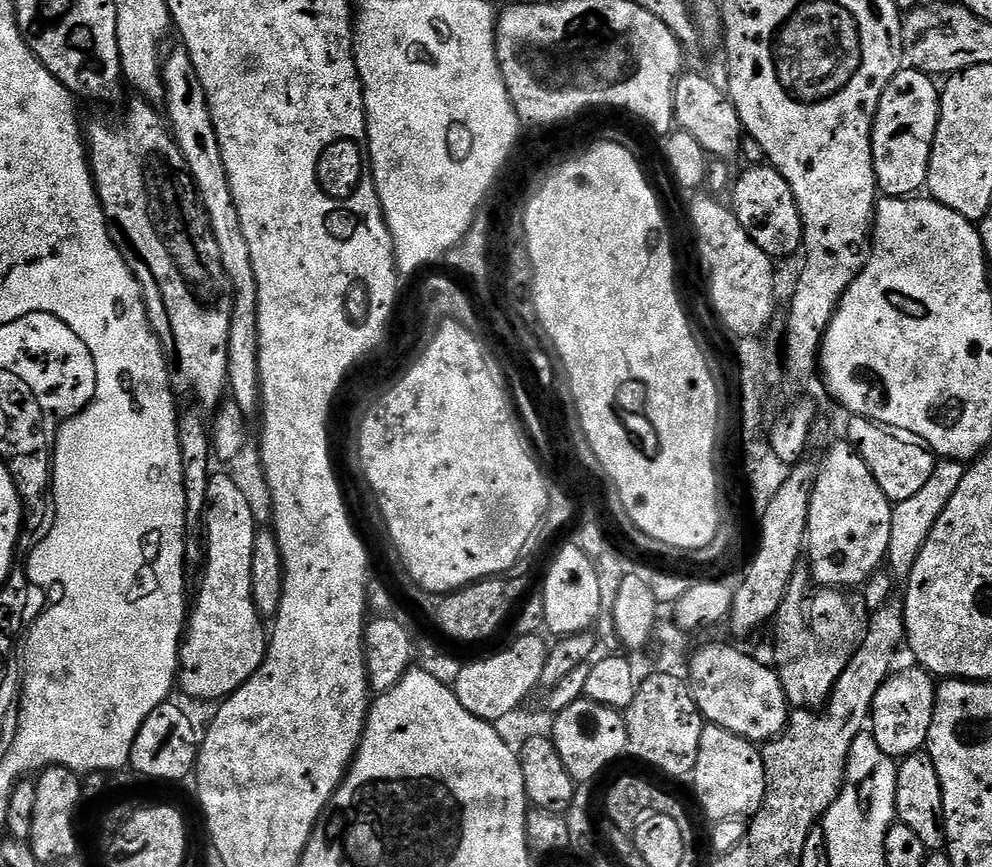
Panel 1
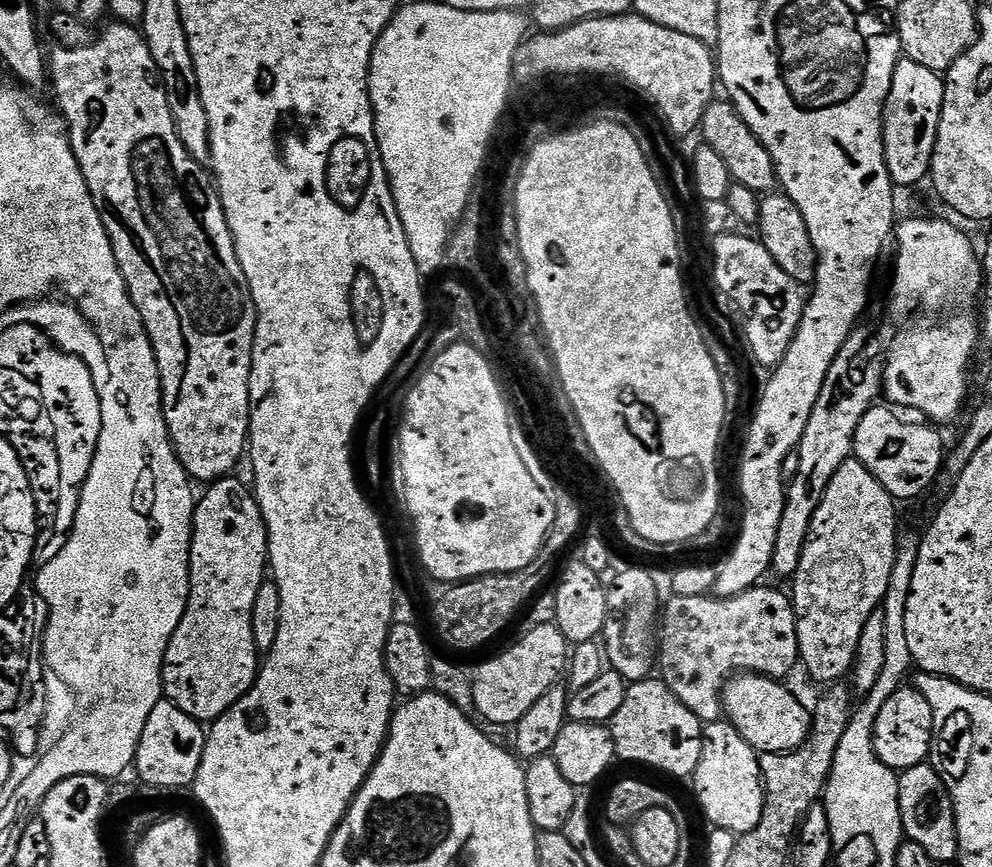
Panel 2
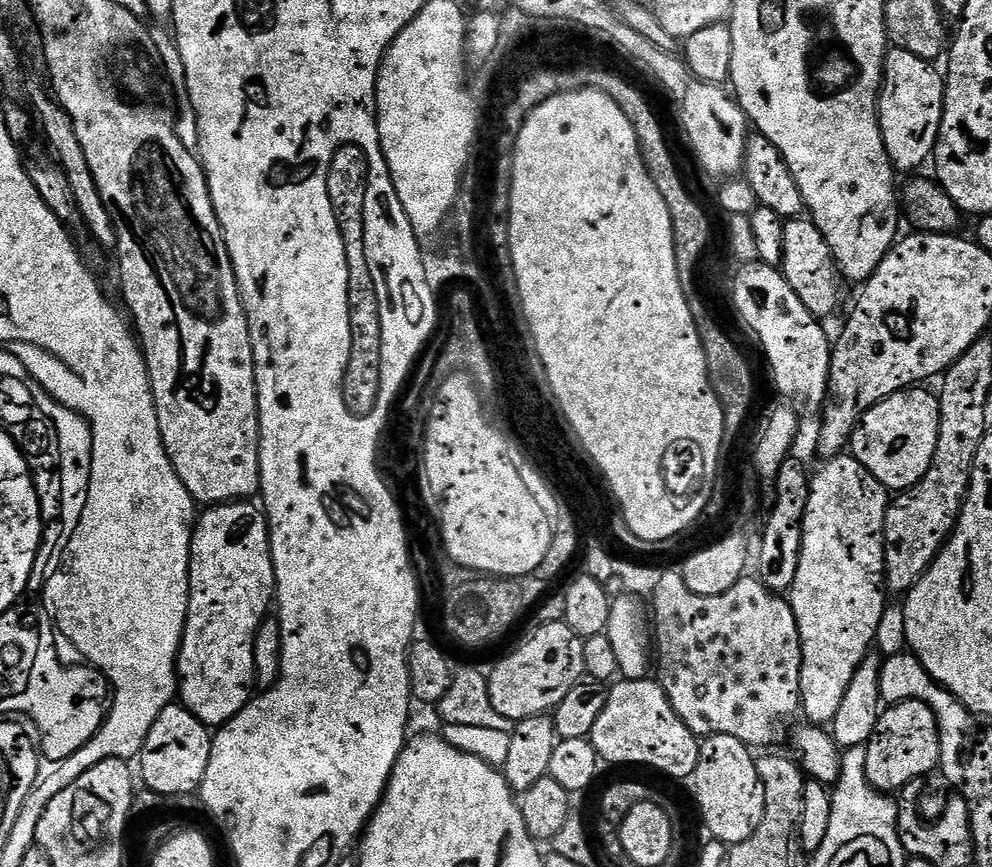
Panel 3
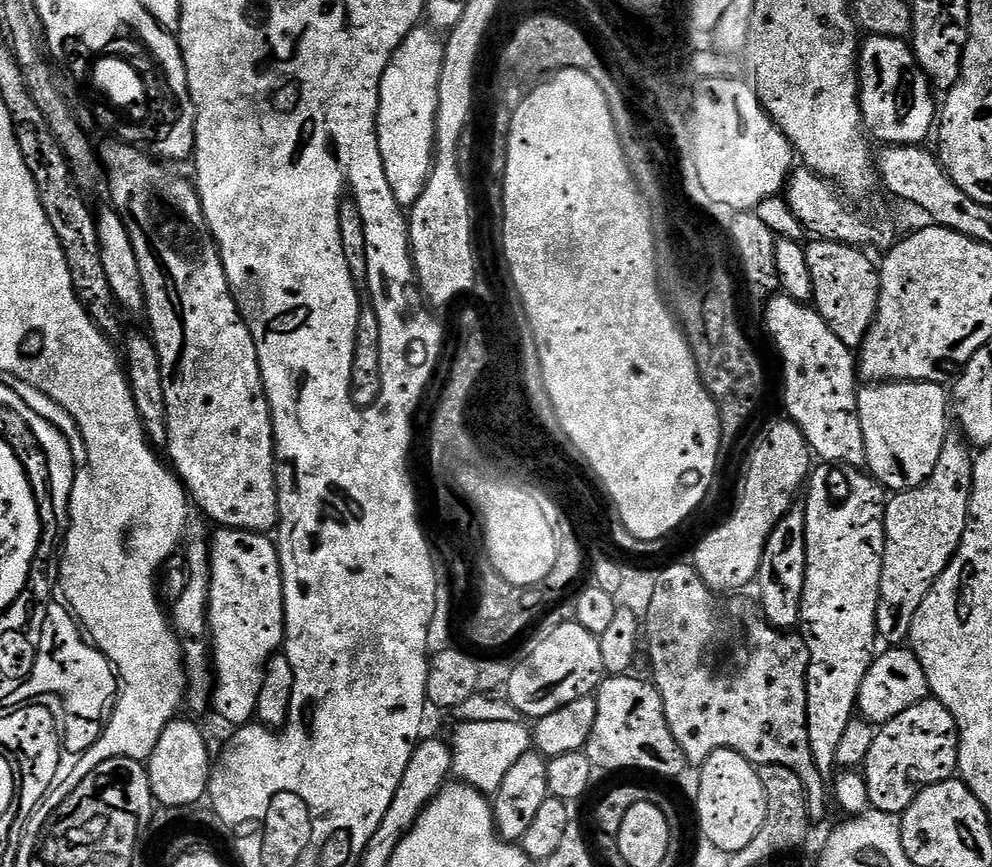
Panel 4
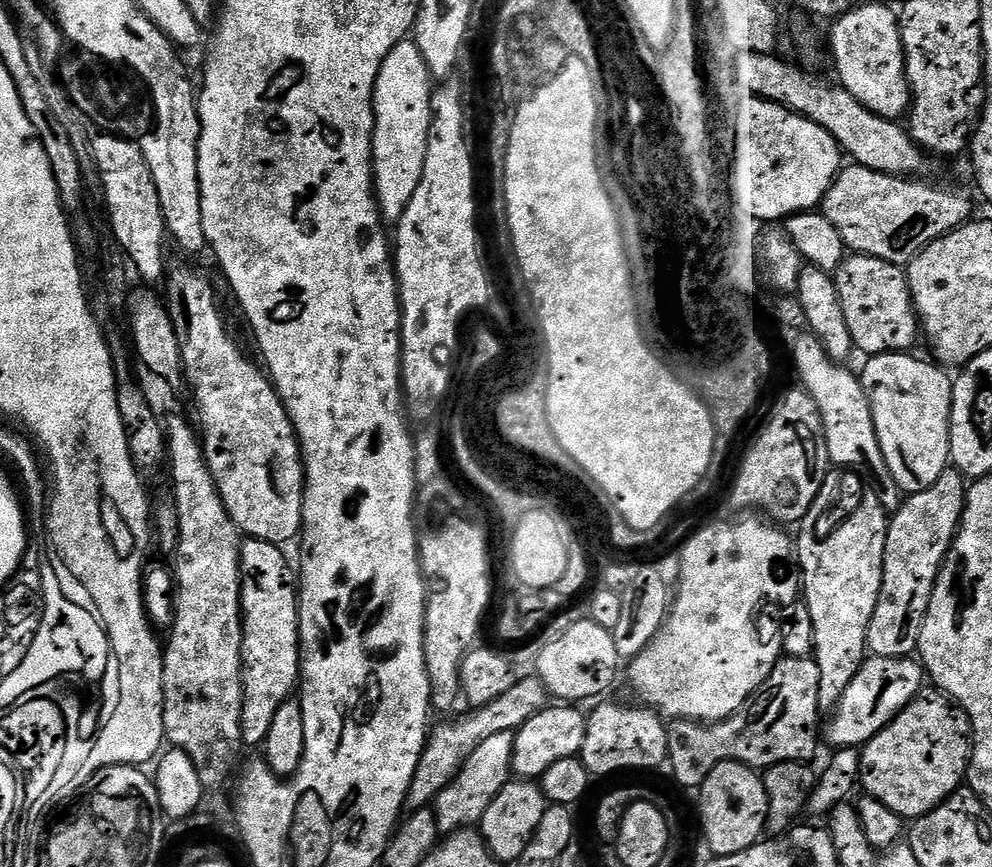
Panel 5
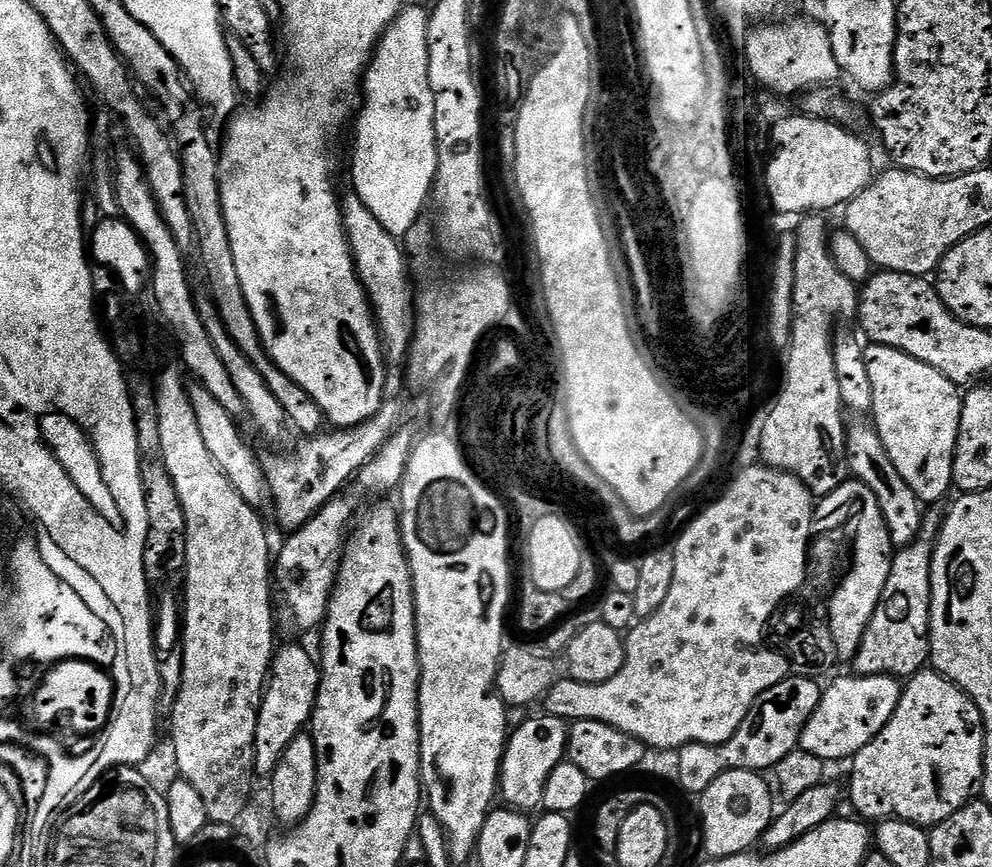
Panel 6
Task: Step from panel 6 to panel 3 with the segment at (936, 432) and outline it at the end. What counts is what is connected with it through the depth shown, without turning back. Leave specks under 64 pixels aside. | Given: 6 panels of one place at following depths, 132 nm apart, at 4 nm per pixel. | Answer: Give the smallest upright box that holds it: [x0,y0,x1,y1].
[851,386,940,494]

